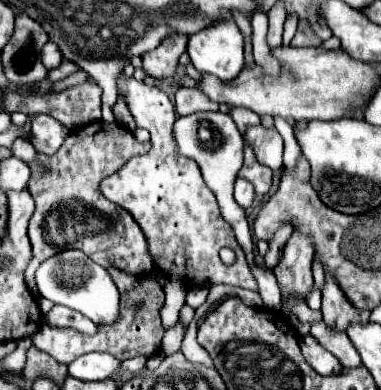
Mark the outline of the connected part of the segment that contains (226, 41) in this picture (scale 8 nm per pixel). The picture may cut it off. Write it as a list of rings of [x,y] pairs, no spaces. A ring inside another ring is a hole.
[[[219,19],[213,25],[201,29],[199,33],[189,35],[187,53],[199,73],[211,73],[211,75],[219,77],[221,81],[231,81],[239,75],[239,71],[245,65],[243,45],[245,45],[245,41],[243,41],[243,35],[241,35],[239,27],[235,25],[235,21],[233,19]]]

